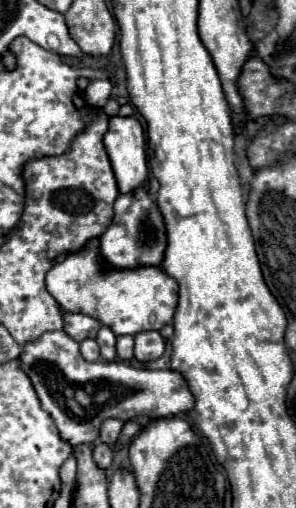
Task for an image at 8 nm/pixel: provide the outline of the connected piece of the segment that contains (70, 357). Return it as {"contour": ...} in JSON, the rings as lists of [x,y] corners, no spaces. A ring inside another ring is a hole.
{"contour":[[[47,331],[33,343],[25,343],[19,353],[19,365],[31,379],[41,407],[53,417],[59,437],[73,449],[91,445],[99,437],[105,419],[129,421],[139,415],[173,417],[193,407],[195,399],[177,371],[135,369],[117,361],[85,361],[79,343],[65,331]]]}

